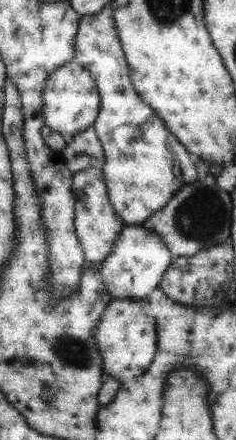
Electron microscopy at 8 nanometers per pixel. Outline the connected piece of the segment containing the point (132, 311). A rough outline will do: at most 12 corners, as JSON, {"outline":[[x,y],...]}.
{"outline":[[147,298],[114,299],[94,328],[105,377],[124,384],[156,355]]}

